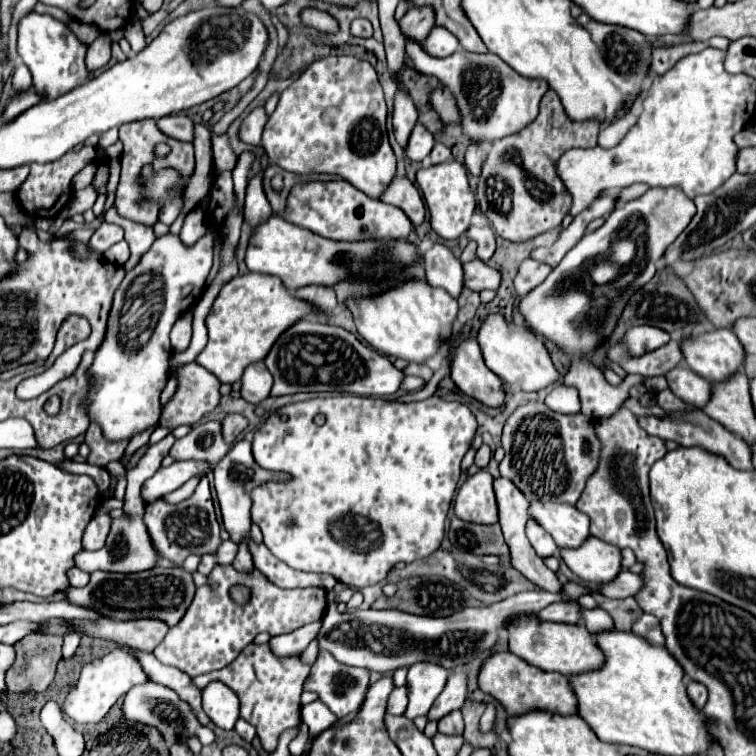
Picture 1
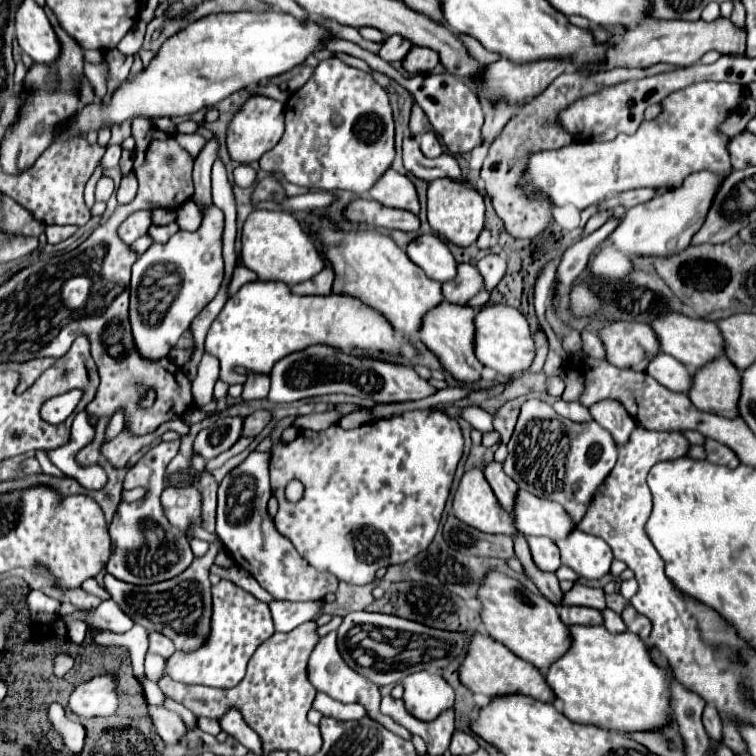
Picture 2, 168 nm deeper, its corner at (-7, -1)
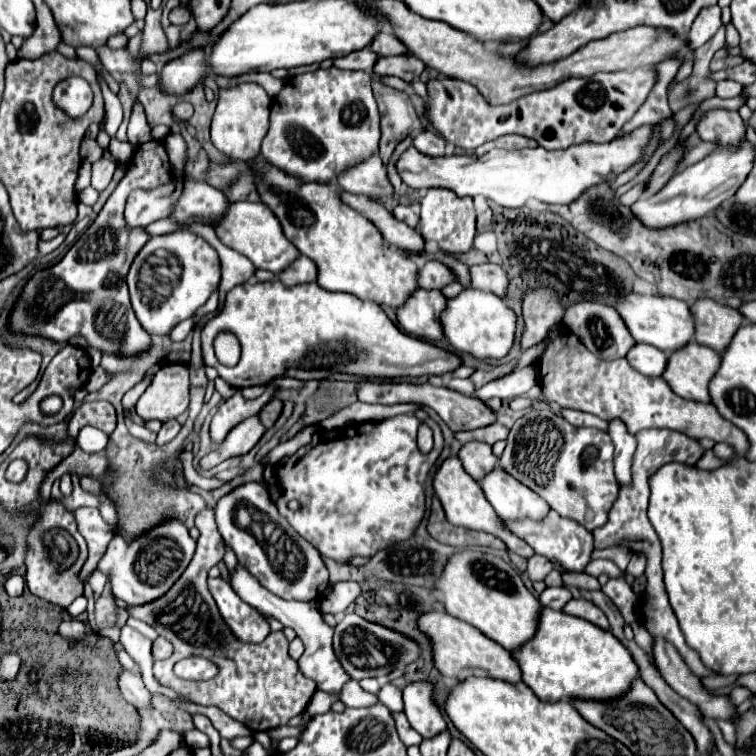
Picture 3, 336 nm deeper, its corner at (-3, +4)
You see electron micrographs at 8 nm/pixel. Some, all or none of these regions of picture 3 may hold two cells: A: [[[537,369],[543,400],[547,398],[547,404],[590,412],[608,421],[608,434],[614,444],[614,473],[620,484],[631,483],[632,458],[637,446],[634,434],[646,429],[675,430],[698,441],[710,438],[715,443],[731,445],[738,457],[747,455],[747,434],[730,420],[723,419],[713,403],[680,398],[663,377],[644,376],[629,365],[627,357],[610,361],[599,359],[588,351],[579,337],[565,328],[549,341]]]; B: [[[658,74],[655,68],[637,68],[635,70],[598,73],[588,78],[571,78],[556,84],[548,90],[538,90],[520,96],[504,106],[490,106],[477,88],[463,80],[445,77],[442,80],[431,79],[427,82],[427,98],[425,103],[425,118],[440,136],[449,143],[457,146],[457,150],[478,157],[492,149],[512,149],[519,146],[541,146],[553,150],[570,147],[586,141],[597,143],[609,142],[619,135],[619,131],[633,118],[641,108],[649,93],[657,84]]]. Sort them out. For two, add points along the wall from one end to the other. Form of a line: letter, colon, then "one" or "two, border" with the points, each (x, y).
A: two, border (608, 421), (612, 418), (620, 419), (633, 435)
B: two, border (537, 144), (533, 138), (526, 135), (506, 133), (482, 143), (473, 153)

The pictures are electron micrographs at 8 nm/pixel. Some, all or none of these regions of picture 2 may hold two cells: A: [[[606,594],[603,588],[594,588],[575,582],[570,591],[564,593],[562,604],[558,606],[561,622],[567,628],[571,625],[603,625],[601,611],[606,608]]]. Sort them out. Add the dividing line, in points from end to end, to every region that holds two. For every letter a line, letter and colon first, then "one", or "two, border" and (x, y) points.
A: two, border (562, 604), (591, 606), (600, 611)

